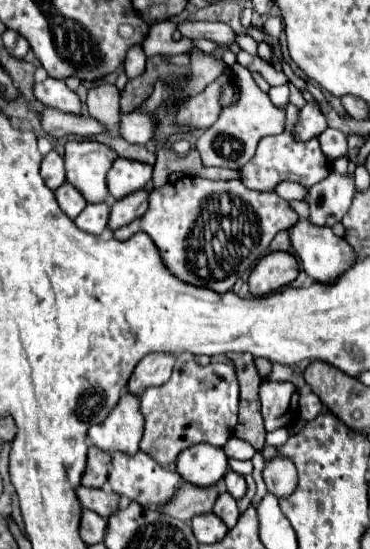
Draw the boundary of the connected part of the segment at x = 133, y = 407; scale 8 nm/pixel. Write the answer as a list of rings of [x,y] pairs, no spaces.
[[[123,393],[115,409],[99,425],[93,425],[87,439],[93,447],[107,453],[127,453],[135,455],[139,451],[139,441],[143,433],[143,415],[139,411],[139,399],[131,393]]]

